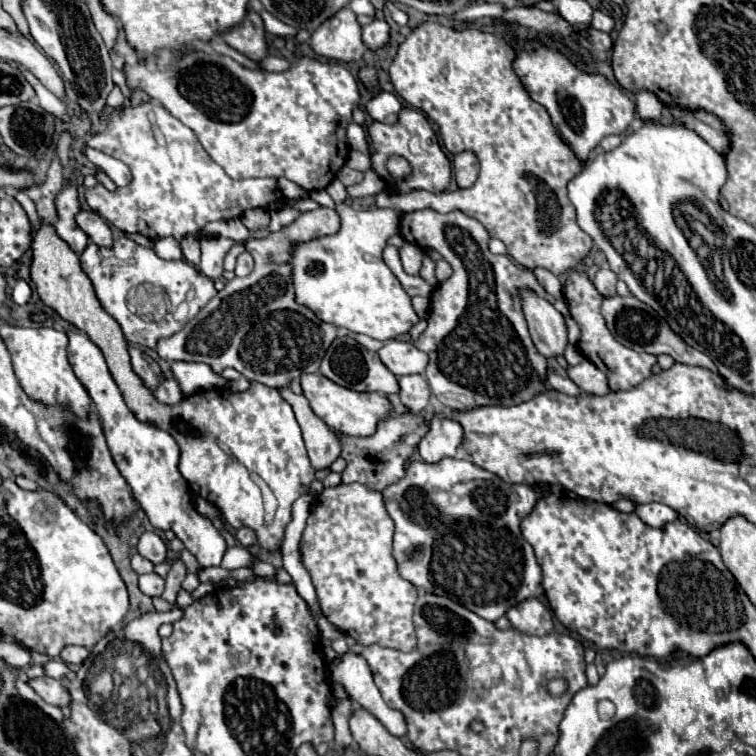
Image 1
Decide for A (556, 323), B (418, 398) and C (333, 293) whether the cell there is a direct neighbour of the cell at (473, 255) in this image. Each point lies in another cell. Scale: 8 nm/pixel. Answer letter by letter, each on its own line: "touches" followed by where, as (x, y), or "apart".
A: touches (525, 318)
B: touches (428, 386)
C: touches (399, 223)

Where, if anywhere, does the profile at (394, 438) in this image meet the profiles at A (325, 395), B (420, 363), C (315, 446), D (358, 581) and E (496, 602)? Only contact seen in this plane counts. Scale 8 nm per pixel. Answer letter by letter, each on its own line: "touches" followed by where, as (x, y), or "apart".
A: touches (365, 436)
B: apart
C: touches (341, 444)
D: touches (362, 484)
E: touches (399, 478)

